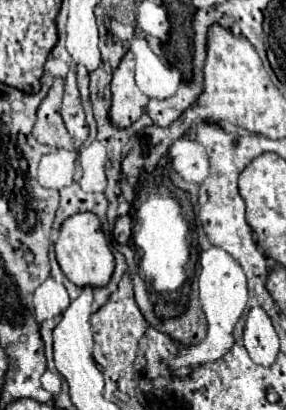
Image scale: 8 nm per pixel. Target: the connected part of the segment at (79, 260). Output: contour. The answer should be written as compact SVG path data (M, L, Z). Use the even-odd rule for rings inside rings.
M78 213L74 217L68 217L62 223L60 237L54 245L56 259L64 271L64 275L76 285L76 287L106 287L112 273L114 273L114 255L106 243L106 237L100 227L100 219L94 213Z

